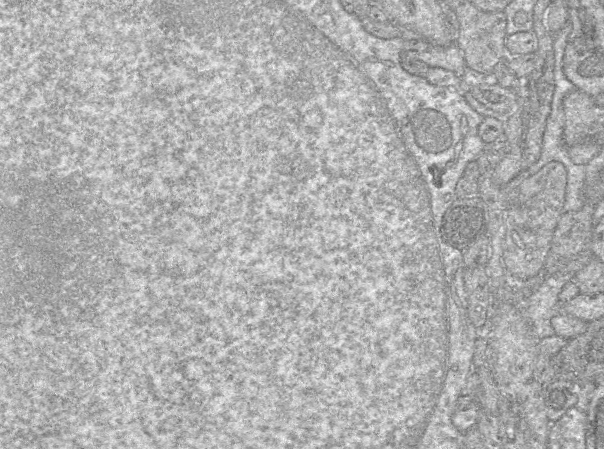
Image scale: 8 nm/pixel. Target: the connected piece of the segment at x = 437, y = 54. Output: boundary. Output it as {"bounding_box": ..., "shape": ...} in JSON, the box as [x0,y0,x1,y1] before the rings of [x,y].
{"bounding_box":[402,40,467,77],"shape":[[[404,40],[402,53],[418,59],[429,67],[440,67],[462,77],[467,69],[463,52],[456,43],[437,46],[424,40]]]}

